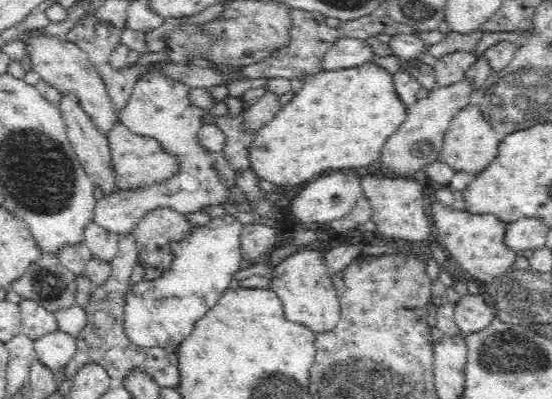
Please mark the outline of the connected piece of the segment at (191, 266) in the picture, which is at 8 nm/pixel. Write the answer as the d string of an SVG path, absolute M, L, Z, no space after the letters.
M226 213L213 217L204 226L197 225L184 240L171 243L174 259L169 271L155 280L142 280L126 294L123 329L131 343L145 349L178 348L195 324L217 305L223 294L235 286L235 273L243 268L239 218Z

